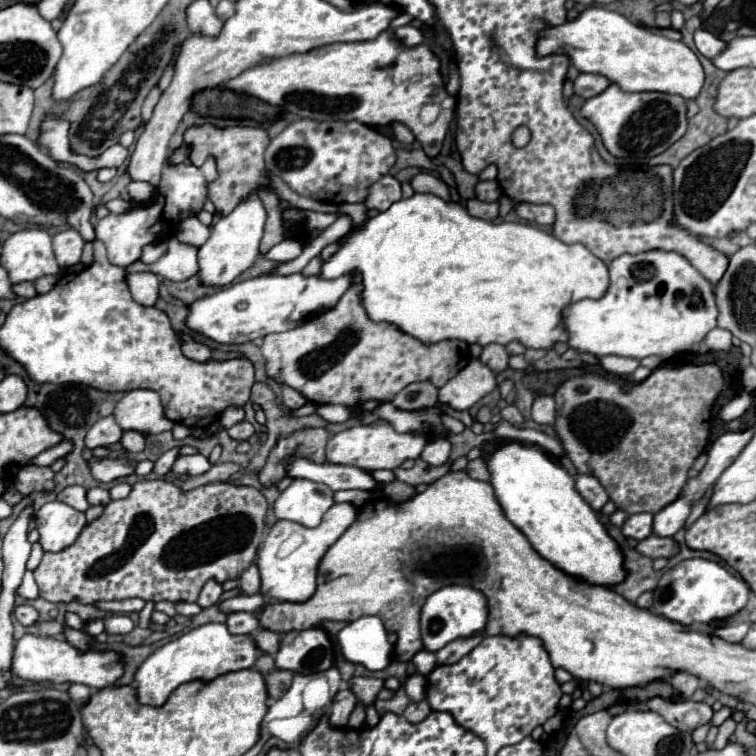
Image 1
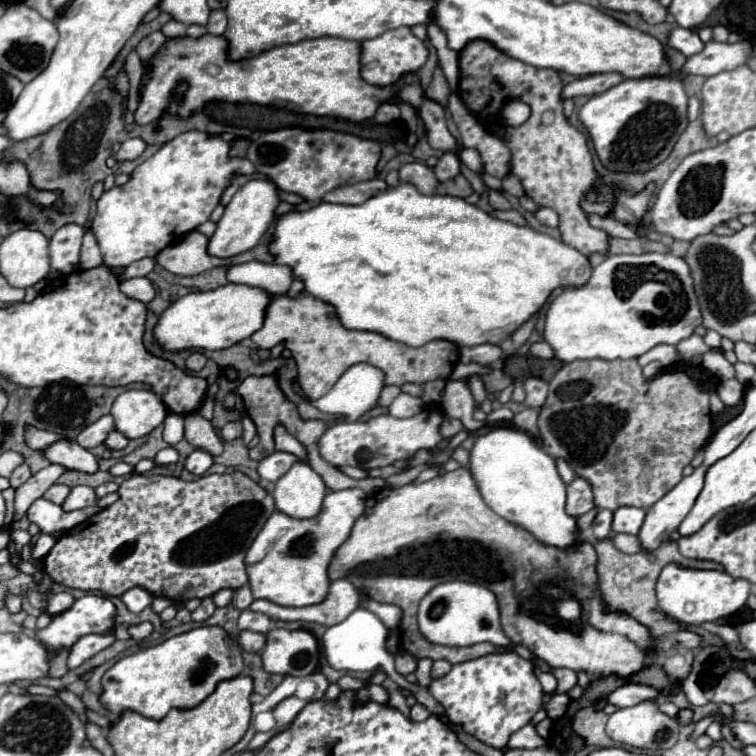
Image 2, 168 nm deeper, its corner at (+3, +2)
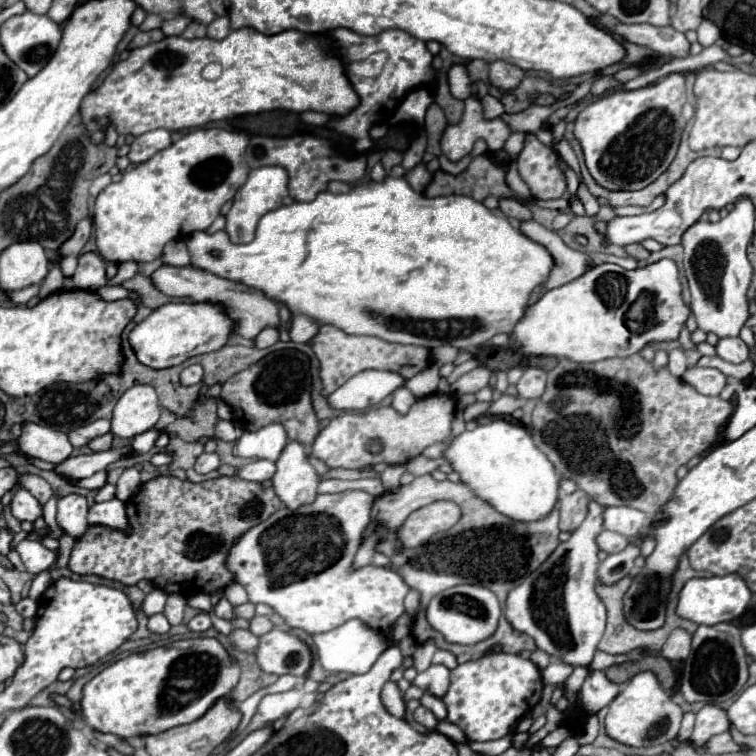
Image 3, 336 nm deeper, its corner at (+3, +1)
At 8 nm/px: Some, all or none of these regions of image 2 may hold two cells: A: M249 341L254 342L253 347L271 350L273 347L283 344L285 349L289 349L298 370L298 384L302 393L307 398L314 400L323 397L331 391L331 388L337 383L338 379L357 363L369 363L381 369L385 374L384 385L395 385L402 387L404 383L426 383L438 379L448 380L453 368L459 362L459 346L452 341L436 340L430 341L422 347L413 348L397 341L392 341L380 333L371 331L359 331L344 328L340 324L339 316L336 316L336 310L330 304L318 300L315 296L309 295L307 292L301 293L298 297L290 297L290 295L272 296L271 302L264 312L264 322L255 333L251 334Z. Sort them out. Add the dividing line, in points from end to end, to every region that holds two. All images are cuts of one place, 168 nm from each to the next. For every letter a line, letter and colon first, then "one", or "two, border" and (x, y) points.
A: one

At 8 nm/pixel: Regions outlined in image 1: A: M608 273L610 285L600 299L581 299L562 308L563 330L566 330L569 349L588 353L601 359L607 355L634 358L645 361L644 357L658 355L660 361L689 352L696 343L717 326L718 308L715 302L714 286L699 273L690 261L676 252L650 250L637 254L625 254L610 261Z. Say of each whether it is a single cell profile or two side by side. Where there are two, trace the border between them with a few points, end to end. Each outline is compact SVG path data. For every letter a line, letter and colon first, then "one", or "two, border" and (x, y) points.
A: one

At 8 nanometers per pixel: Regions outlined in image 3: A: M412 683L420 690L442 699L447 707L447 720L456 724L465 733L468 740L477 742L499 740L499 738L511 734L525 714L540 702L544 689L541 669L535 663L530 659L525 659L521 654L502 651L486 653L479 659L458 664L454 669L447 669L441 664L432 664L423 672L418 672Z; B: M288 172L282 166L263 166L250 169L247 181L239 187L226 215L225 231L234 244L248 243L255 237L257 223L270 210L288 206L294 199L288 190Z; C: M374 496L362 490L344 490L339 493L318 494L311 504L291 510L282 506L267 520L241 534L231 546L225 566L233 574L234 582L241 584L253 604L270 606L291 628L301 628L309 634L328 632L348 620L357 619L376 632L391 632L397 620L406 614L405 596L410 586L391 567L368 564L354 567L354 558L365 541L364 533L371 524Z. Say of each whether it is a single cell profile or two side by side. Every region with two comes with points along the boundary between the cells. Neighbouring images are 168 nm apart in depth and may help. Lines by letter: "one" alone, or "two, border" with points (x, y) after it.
A: two, border (450, 669), (449, 685), (442, 699)
B: one
C: one

